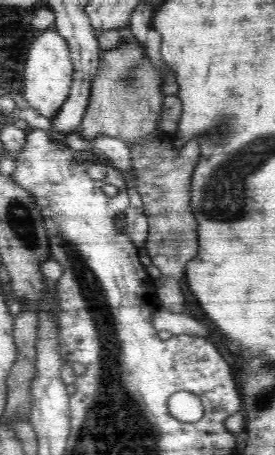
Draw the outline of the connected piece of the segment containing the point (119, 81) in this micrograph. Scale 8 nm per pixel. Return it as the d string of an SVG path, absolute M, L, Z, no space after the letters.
M137 37L125 41L125 47L113 53L105 53L101 73L91 79L91 95L88 96L87 112L84 113L80 125L80 135L89 143L97 135L108 135L115 139L123 140L129 148L135 143L143 143L145 139L151 139L153 133L159 132L159 119L163 112L163 98L165 95L159 91L161 87L161 73L145 59L145 53L141 47L137 47Z

